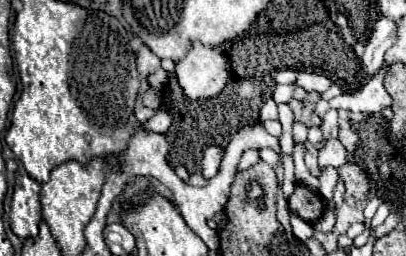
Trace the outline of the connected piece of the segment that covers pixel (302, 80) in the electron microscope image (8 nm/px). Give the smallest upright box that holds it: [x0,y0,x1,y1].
[297,72,331,94]

